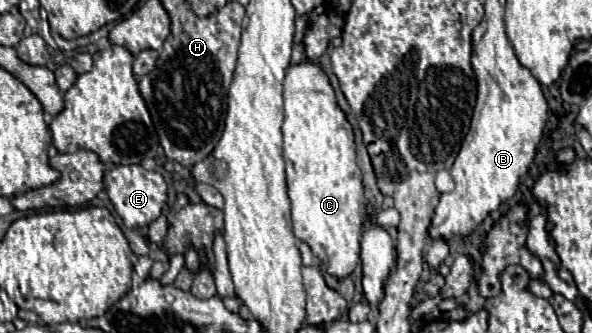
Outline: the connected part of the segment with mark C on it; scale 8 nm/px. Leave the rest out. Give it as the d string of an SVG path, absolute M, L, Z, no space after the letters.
M311 62L287 68L283 98L283 156L287 166L293 234L309 244L311 252L331 276L343 280L351 276L359 264L359 238L363 228L363 180L355 162L353 130L337 106L327 76Z

